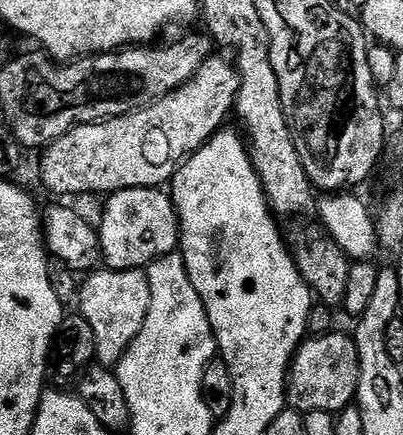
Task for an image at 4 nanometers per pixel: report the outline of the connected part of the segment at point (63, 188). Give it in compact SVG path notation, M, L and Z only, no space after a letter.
M212 57L197 69L195 77L181 85L173 93L161 97L152 107L125 113L104 123L81 125L65 137L53 141L43 152L39 163L39 175L43 183L55 195L100 195L106 197L117 191L138 187L158 187L170 184L184 159L201 149L217 132L224 130L227 118L235 111L235 99L239 95L239 73L234 62Z

